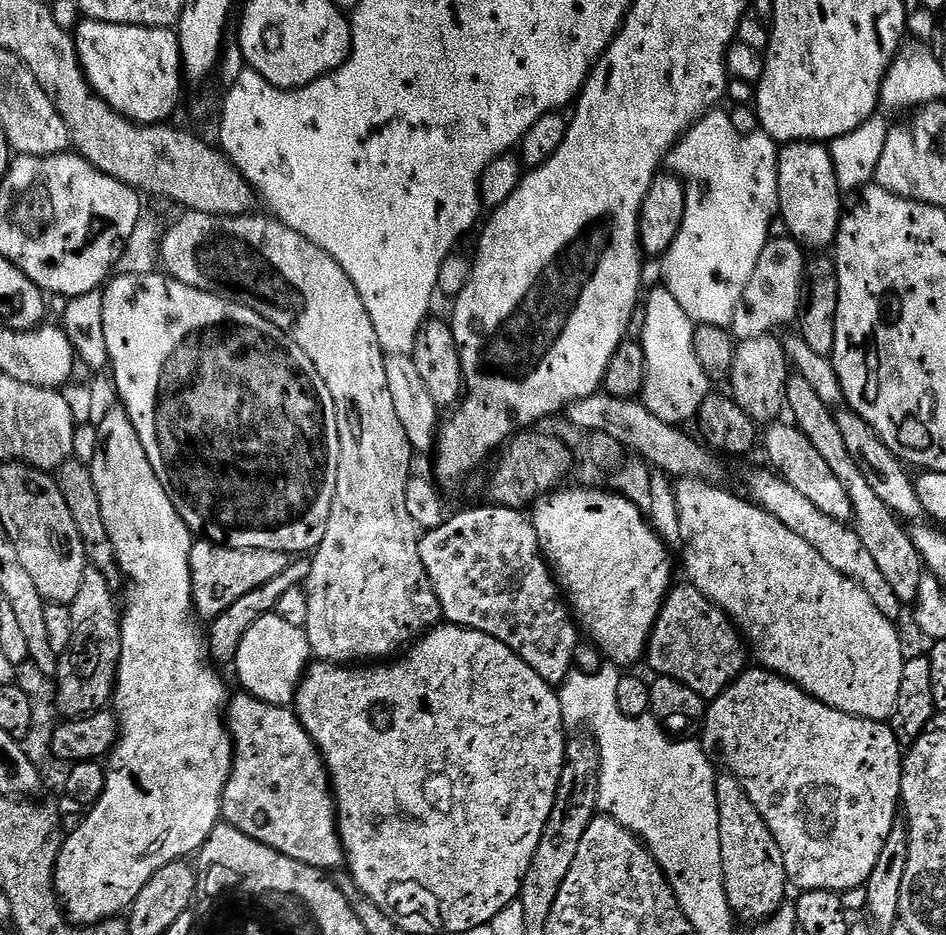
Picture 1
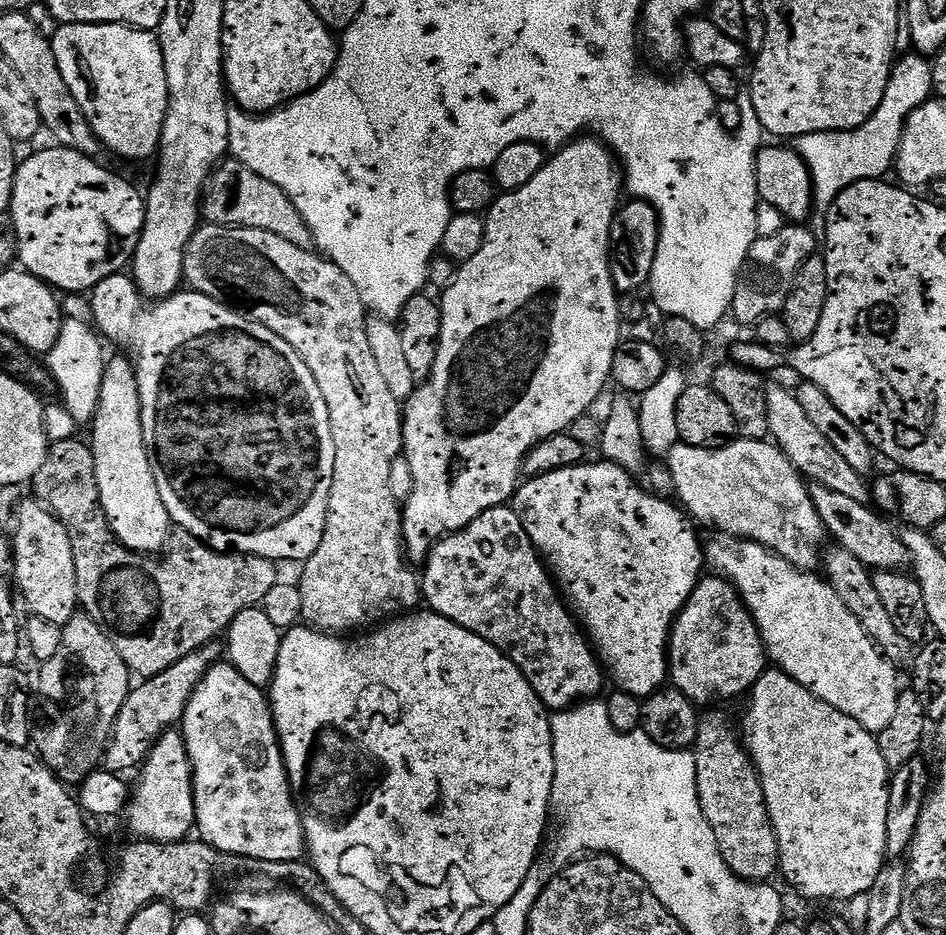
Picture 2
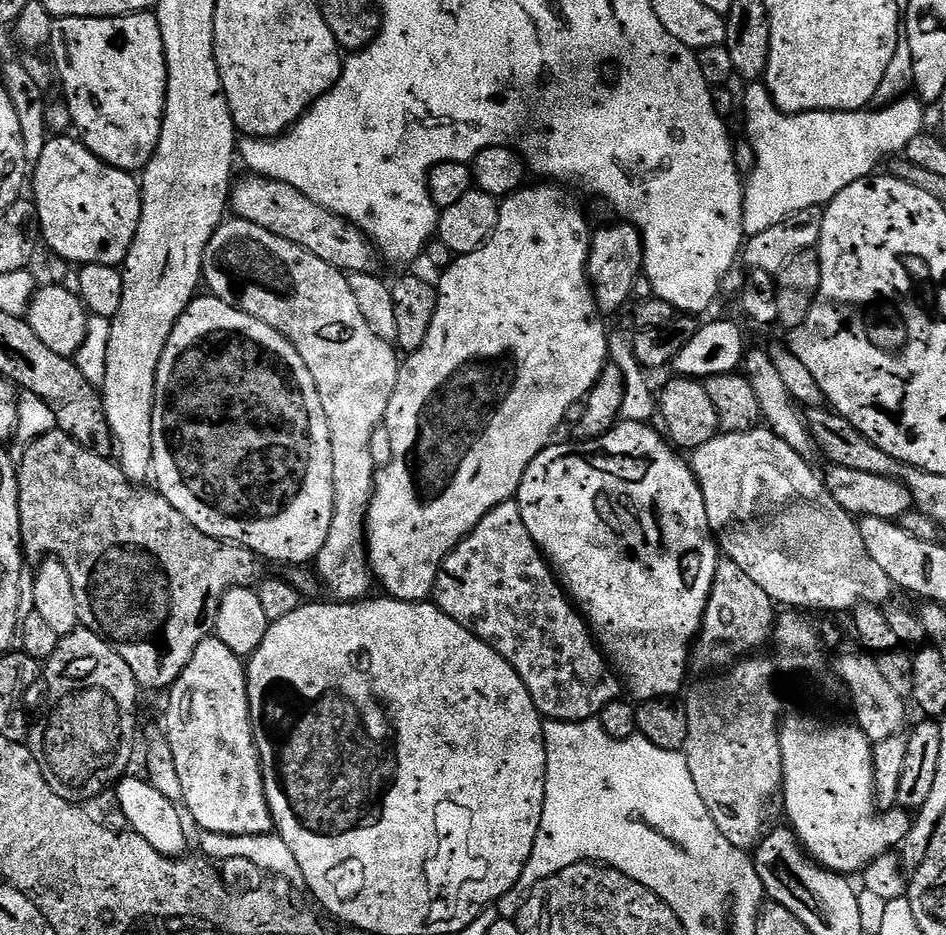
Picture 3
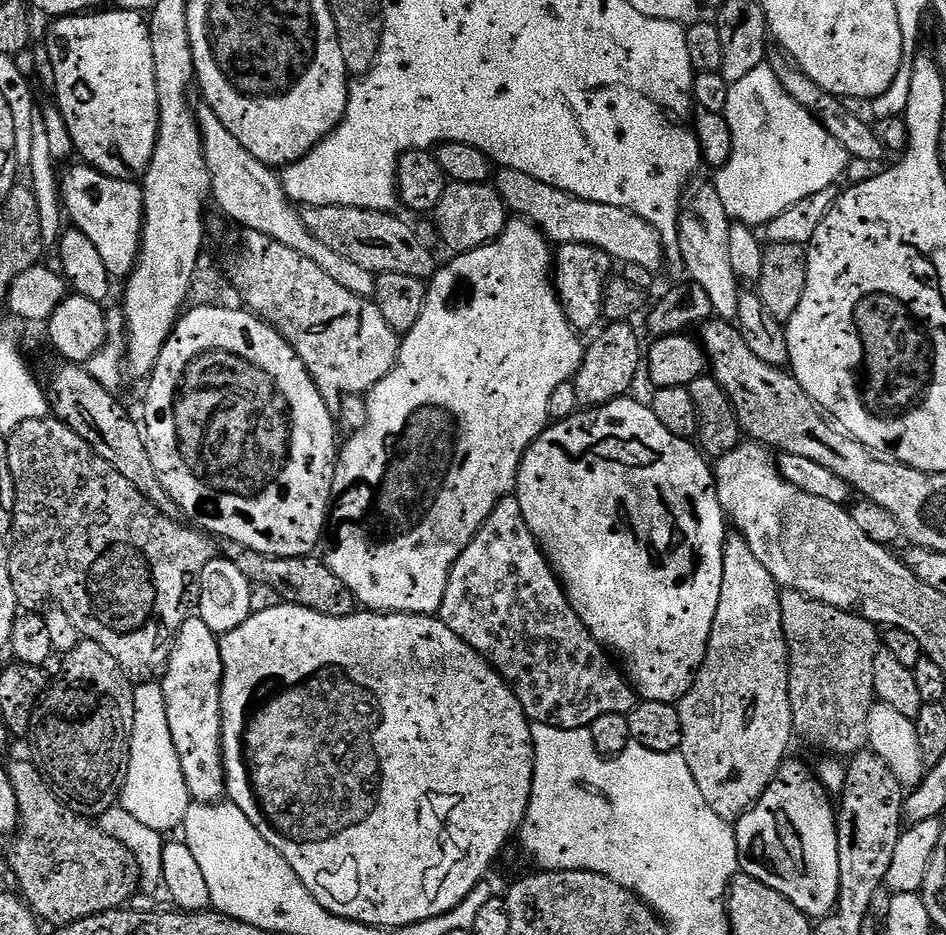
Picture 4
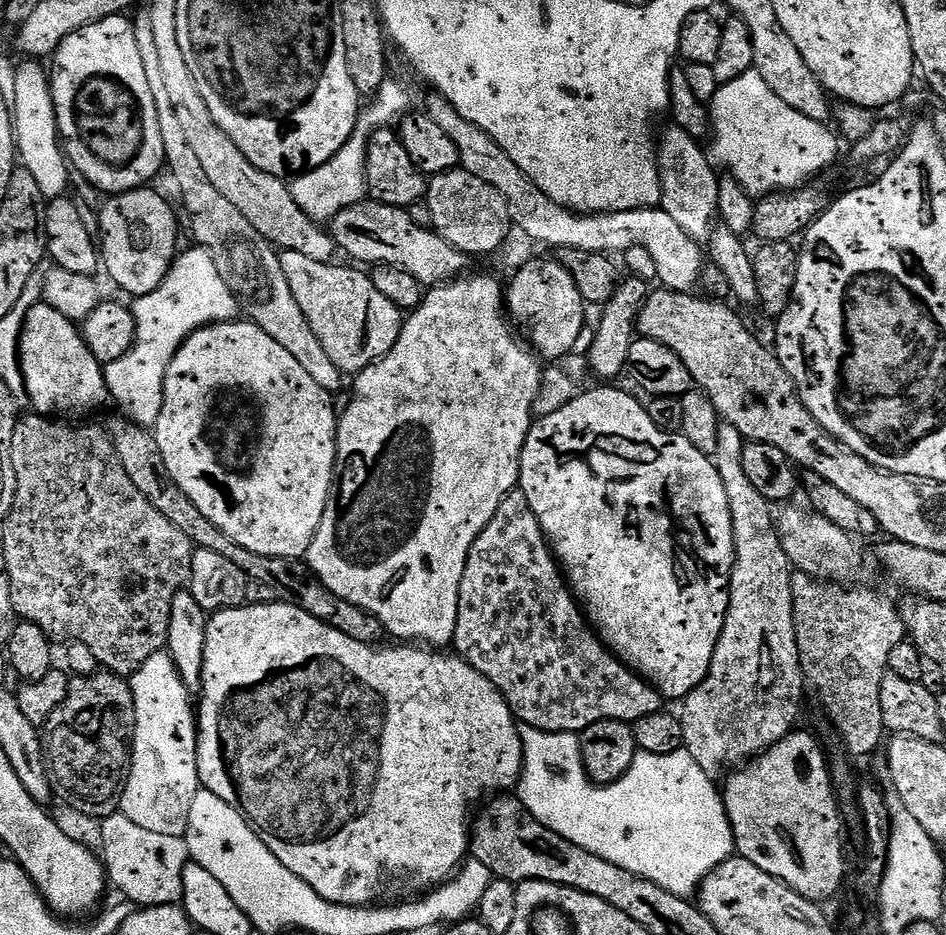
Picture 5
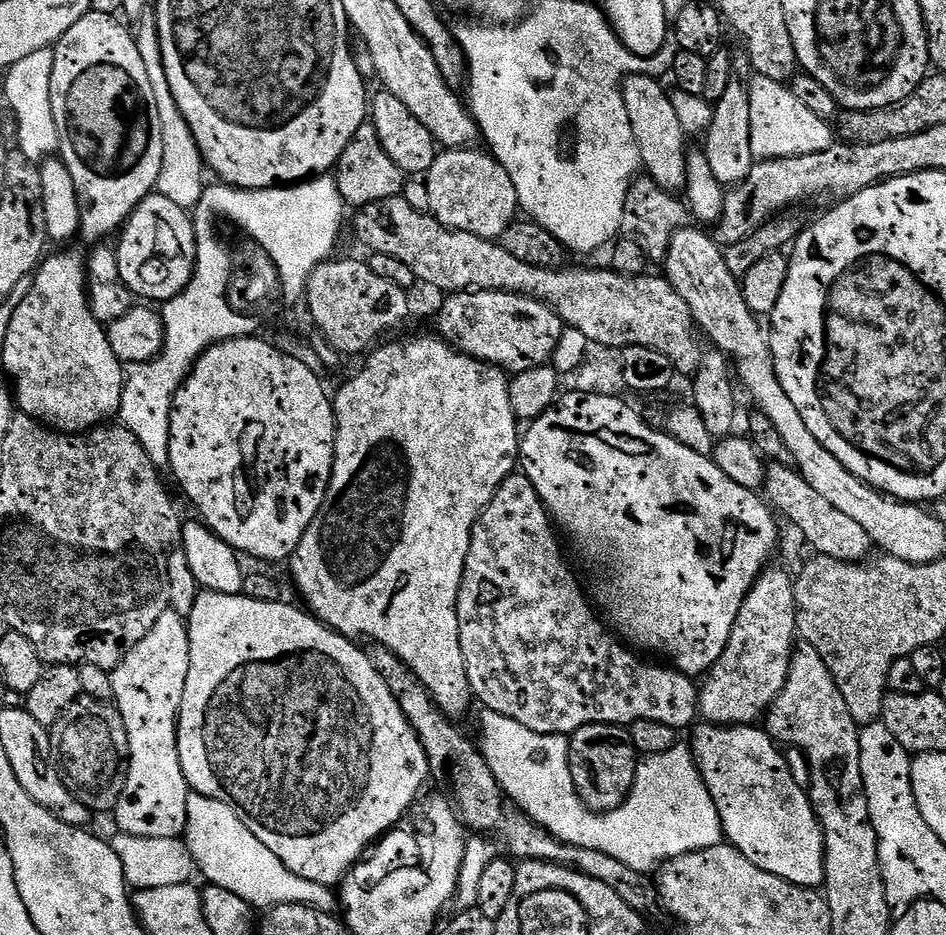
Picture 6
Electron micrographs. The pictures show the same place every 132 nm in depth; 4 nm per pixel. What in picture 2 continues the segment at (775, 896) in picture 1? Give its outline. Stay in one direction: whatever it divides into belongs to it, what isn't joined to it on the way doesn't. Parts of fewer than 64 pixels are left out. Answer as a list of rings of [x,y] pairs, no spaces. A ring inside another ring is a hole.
[[[712,712],[709,716],[701,715],[694,745],[698,798],[706,818],[712,823],[712,829],[724,852],[724,858],[733,871],[742,880],[764,882],[772,878],[772,875],[777,875],[780,843],[776,841],[776,830],[772,825],[771,817],[768,816],[764,786],[760,781],[760,771],[756,768],[756,761],[752,759],[749,749],[742,743],[738,732],[737,736],[731,722],[722,713]]]

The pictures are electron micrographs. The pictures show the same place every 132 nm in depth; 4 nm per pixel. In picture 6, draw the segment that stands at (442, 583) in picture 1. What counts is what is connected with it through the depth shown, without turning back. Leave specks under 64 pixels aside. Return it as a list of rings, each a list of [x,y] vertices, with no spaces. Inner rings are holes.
[[[513,474],[505,478],[502,486],[496,488],[494,498],[490,498],[490,502],[482,510],[479,518],[476,519],[476,525],[470,538],[470,550],[466,554],[464,577],[460,583],[460,593],[456,603],[458,630],[462,642],[462,658],[466,662],[466,674],[472,687],[473,697],[479,703],[481,700],[484,703],[483,707],[487,711],[497,712],[506,718],[514,718],[514,722],[522,722],[522,726],[526,726],[526,730],[534,730],[538,734],[550,734],[551,736],[571,737],[572,733],[578,731],[582,726],[590,726],[591,724],[627,726],[639,720],[666,722],[666,726],[677,730],[683,730],[684,727],[687,729],[689,726],[695,725],[700,707],[700,693],[697,681],[691,676],[684,675],[683,672],[677,672],[671,666],[663,668],[660,664],[647,664],[646,661],[639,660],[639,658],[644,658],[637,655],[631,647],[621,643],[609,631],[605,621],[603,619],[600,621],[596,617],[595,610],[588,605],[588,600],[584,597],[584,592],[580,589],[575,574],[568,569],[568,564],[564,561],[564,552],[560,549],[559,542],[556,541],[555,531],[557,532],[557,529],[554,527],[554,521],[549,516],[547,508],[538,498],[530,478],[526,478],[523,474]]]

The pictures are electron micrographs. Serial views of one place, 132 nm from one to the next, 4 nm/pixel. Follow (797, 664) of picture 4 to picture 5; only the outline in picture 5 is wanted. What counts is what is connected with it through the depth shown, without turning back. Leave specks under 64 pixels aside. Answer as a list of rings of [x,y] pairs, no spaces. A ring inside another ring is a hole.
[[[793,571],[794,626],[807,687],[816,691],[830,723],[844,739],[847,755],[868,756],[886,740],[882,718],[882,678],[888,671],[890,650],[905,643],[906,625],[898,604],[880,592],[815,580]]]

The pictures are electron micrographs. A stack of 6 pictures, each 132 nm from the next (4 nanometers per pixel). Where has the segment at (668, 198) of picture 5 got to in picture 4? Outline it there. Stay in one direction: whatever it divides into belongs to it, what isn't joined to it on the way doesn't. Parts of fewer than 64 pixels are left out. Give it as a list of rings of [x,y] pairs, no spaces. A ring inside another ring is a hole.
[[[712,182],[706,184],[693,183],[684,193],[684,198],[680,206],[680,260],[684,268],[688,271],[687,279],[693,284],[702,286],[706,294],[710,294],[710,306],[713,313],[719,319],[729,322],[735,321],[740,305],[740,294],[742,291],[741,281],[737,279],[734,267],[730,264],[730,219],[722,201],[718,196],[718,190]]]

